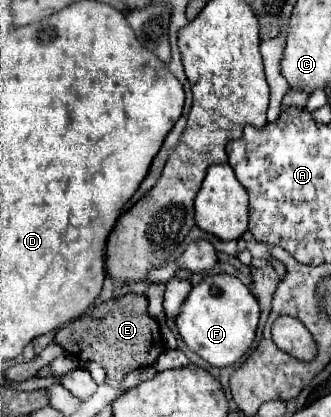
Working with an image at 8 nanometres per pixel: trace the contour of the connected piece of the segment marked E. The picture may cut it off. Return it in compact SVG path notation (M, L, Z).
M124 294L116 300L102 302L84 316L70 322L66 328L60 328L54 336L54 342L78 360L82 358L84 362L98 362L106 370L106 384L118 386L130 370L154 366L158 356L166 350L160 338L158 324L154 318L150 318L146 308L148 300L140 294Z

